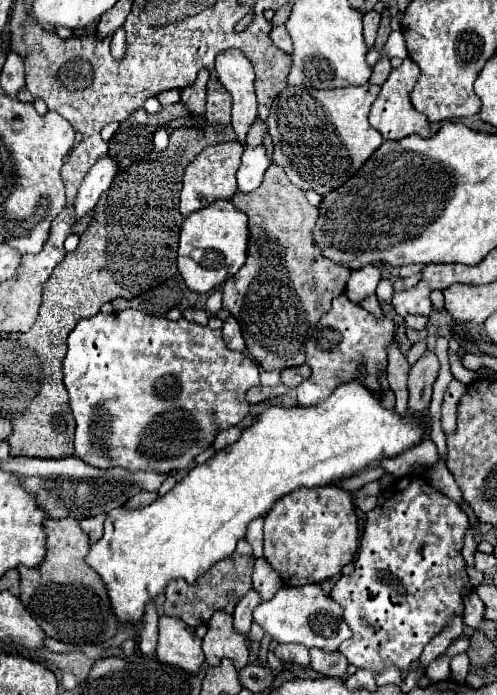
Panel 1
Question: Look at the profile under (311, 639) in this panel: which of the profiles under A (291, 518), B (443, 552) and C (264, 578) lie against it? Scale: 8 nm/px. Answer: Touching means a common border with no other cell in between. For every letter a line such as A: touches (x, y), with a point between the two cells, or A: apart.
A: touches (301, 584)
B: touches (343, 618)
C: touches (273, 595)

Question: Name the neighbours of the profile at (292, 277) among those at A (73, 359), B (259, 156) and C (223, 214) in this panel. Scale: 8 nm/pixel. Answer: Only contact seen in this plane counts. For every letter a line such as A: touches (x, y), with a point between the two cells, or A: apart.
A: touches (254, 360)
B: touches (258, 186)
C: touches (248, 238)

